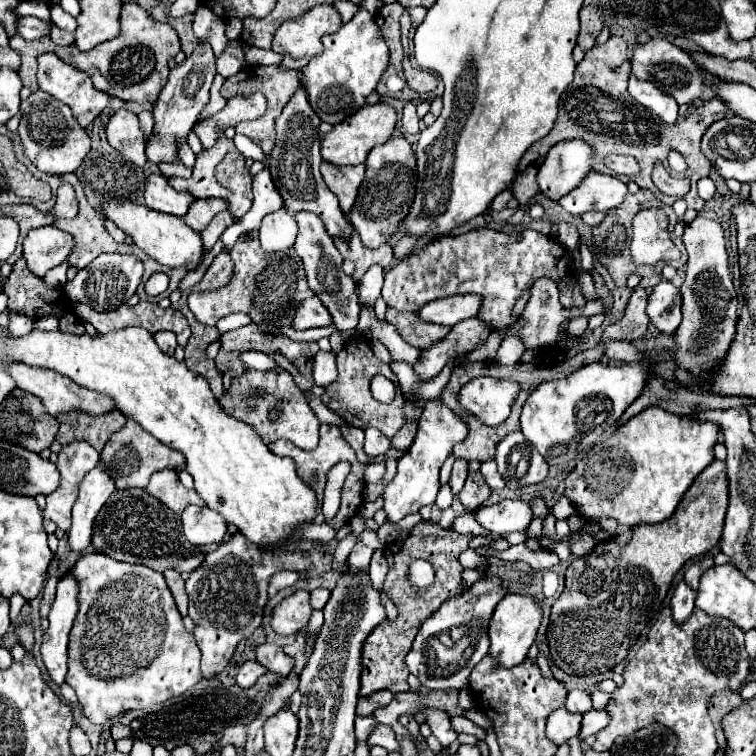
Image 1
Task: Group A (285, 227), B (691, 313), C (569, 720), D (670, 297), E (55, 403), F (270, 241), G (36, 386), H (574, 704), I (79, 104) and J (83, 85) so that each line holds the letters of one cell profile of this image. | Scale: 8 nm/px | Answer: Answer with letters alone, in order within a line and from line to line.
A F
B
C
D
E G
H
I J

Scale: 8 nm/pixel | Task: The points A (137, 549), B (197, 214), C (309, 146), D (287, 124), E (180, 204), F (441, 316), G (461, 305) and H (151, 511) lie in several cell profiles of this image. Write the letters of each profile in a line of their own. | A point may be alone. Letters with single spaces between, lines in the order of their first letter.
A H
B
C D
E
F G

